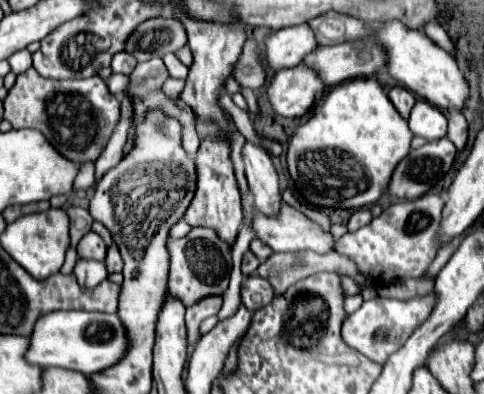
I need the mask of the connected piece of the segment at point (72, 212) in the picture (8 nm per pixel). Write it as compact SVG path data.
M70 207L68 209L68 217L70 217L70 237L72 237L72 245L76 247L78 241L92 229L94 219L82 207Z

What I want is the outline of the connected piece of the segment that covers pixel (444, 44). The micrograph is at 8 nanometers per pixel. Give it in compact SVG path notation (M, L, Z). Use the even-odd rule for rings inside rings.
M432 21L432 23L428 23L428 25L424 27L424 31L428 33L428 37L430 37L438 47L442 47L444 51L456 55L456 45L454 45L454 41L448 37L448 33L444 31L444 27L442 27L440 23Z

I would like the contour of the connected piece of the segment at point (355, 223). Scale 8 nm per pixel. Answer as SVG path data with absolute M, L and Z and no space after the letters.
M356 209L356 211L352 213L352 217L350 217L350 221L348 221L346 227L348 227L348 231L356 231L356 229L368 225L370 219L372 219L372 213L370 213L368 209Z

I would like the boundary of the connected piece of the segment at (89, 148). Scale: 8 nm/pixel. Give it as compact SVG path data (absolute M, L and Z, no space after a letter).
M28 69L18 75L16 85L4 99L4 119L8 119L14 129L26 127L42 131L66 159L78 165L98 159L118 123L118 117L120 101L108 91L108 85L100 75L74 81L56 81L38 75L36 69Z

